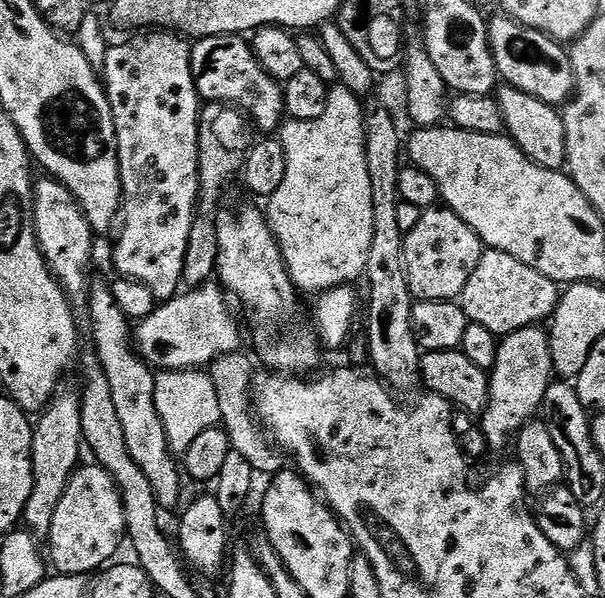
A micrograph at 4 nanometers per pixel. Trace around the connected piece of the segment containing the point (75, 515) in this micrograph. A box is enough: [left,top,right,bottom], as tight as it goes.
[47,464,126,574]

